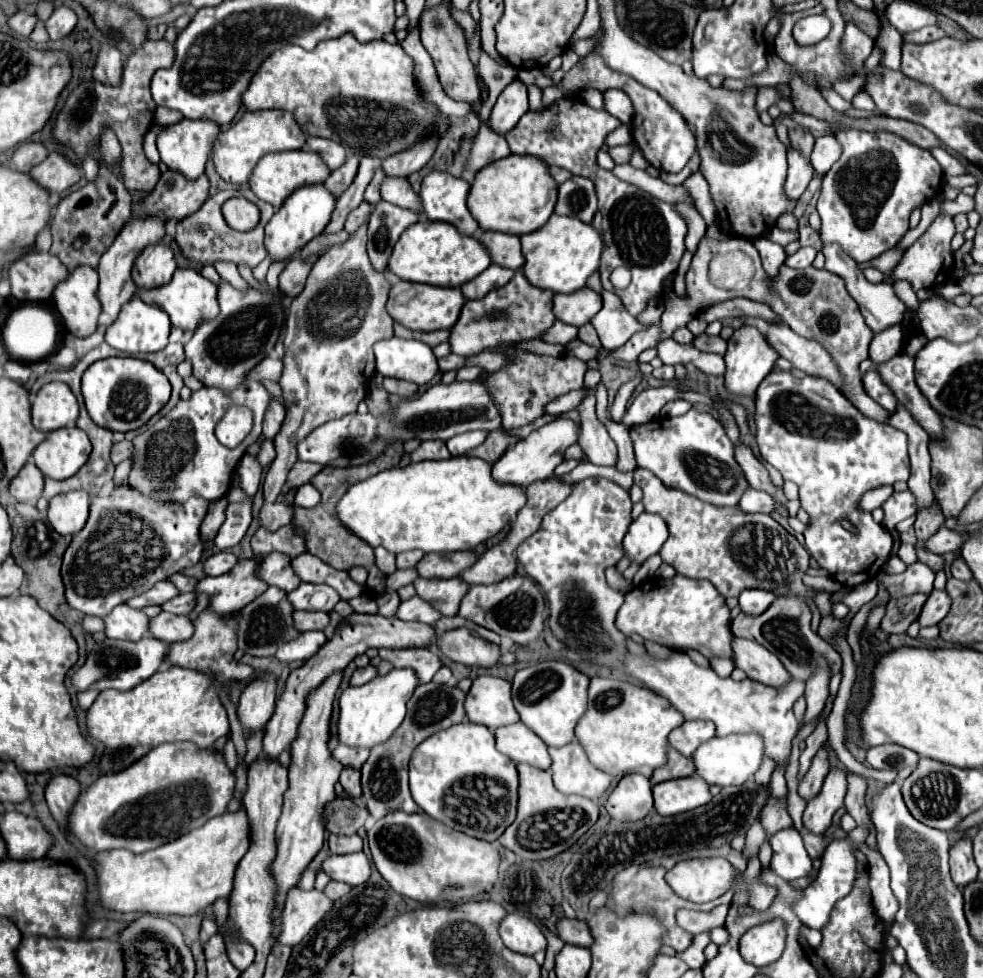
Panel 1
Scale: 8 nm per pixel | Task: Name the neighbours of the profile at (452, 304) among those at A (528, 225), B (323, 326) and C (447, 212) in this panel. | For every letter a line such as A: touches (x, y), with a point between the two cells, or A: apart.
A: apart
B: touches (386, 303)
C: apart

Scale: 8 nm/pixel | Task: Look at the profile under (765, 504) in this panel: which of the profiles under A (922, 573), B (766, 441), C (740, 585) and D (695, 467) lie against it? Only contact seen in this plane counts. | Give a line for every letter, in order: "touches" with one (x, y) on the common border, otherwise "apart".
A: apart
B: apart
C: touches (752, 512)
D: touches (742, 495)

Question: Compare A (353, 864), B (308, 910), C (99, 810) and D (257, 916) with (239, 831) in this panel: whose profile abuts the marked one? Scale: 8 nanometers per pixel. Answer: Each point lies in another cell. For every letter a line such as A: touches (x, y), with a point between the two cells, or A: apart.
A: apart
B: apart
C: touches (164, 843)
D: touches (245, 854)

